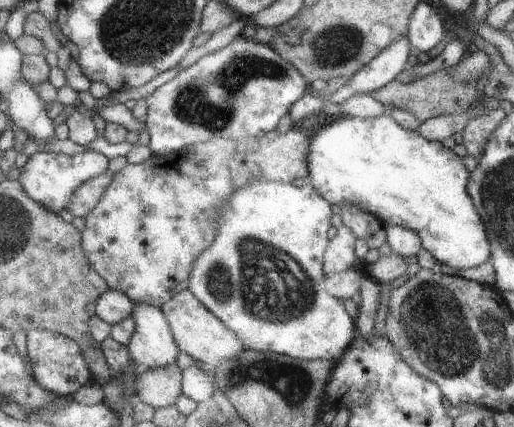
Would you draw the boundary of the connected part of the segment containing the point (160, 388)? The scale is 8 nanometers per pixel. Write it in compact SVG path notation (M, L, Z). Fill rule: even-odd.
M176 364L146 370L135 379L140 402L155 408L176 403L181 393L181 370Z

